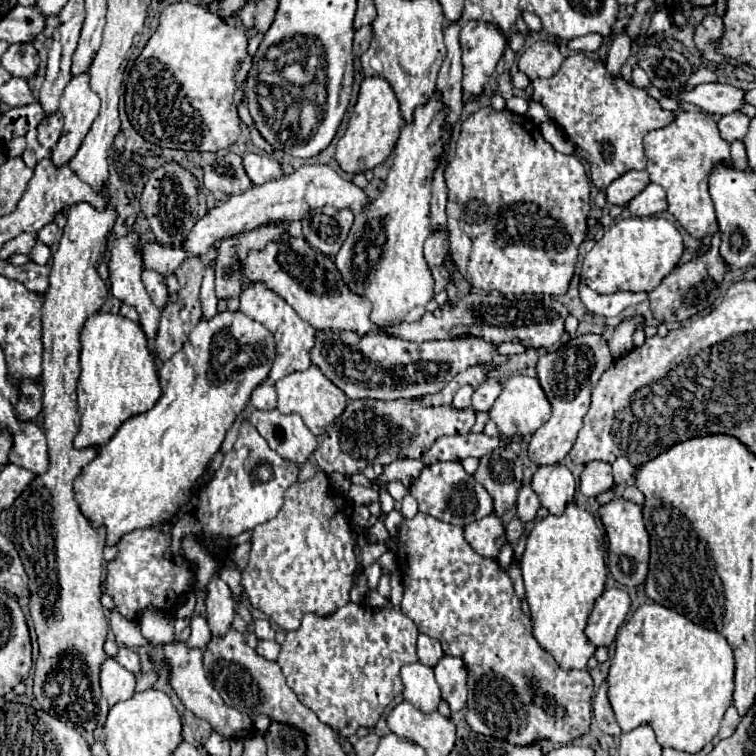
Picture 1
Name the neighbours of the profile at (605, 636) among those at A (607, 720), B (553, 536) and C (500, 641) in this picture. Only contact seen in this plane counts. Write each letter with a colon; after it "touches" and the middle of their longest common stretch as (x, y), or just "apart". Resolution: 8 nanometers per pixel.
A: apart
B: touches (587, 621)
C: apart

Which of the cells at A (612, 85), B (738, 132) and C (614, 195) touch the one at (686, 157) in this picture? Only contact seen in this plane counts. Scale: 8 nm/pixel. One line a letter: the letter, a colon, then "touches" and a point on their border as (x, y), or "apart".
A: touches (649, 132)
B: touches (721, 135)
C: touches (648, 175)

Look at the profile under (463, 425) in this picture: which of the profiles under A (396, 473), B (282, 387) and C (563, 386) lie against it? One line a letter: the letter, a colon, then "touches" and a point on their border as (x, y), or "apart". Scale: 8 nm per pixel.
A: touches (402, 457)
B: touches (335, 419)
C: apart

